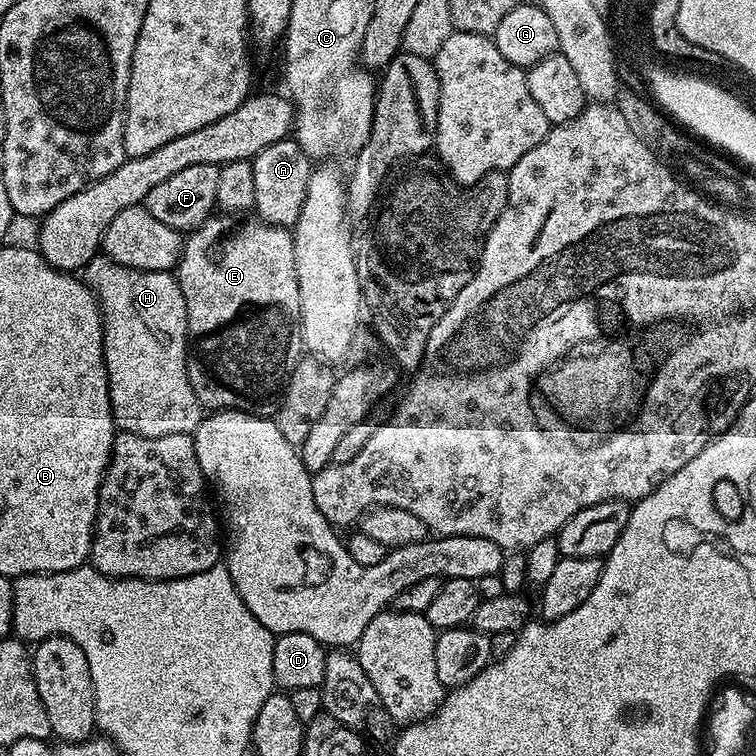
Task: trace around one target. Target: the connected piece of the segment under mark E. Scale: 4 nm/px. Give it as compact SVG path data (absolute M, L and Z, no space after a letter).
M213 214L209 216L208 219L200 225L200 227L194 228L191 232L187 233L186 239L183 241L180 249L180 259L174 269L174 275L177 282L180 283L182 298L186 298L186 318L188 319L188 377L190 378L190 386L194 390L194 394L198 399L200 399L201 405L203 405L205 409L227 410L230 412L248 412L251 414L251 416L272 418L275 417L276 411L278 411L280 408L280 401L284 398L284 385L287 384L297 360L301 359L302 356L302 341L300 339L300 299L298 298L296 263L294 262L294 242L292 241L292 233L287 228L275 228L273 224L266 224L259 218L251 218L252 220L244 219L248 218L236 219L228 214Z

